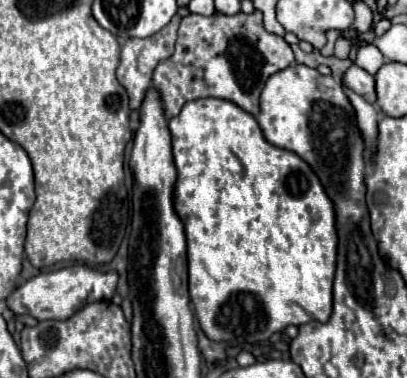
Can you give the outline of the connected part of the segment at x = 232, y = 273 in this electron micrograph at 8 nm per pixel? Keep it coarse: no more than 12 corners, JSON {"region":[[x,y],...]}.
{"region":[[225,99],[169,119],[211,341],[325,323],[335,213]]}

